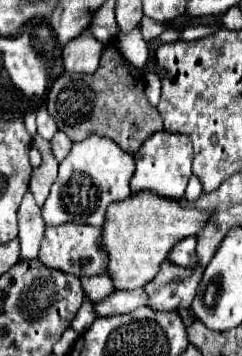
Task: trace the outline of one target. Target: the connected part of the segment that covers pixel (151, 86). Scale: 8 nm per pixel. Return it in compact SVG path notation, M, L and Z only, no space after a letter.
M156 72L146 74L146 96L152 106L156 106L160 100L160 78Z

